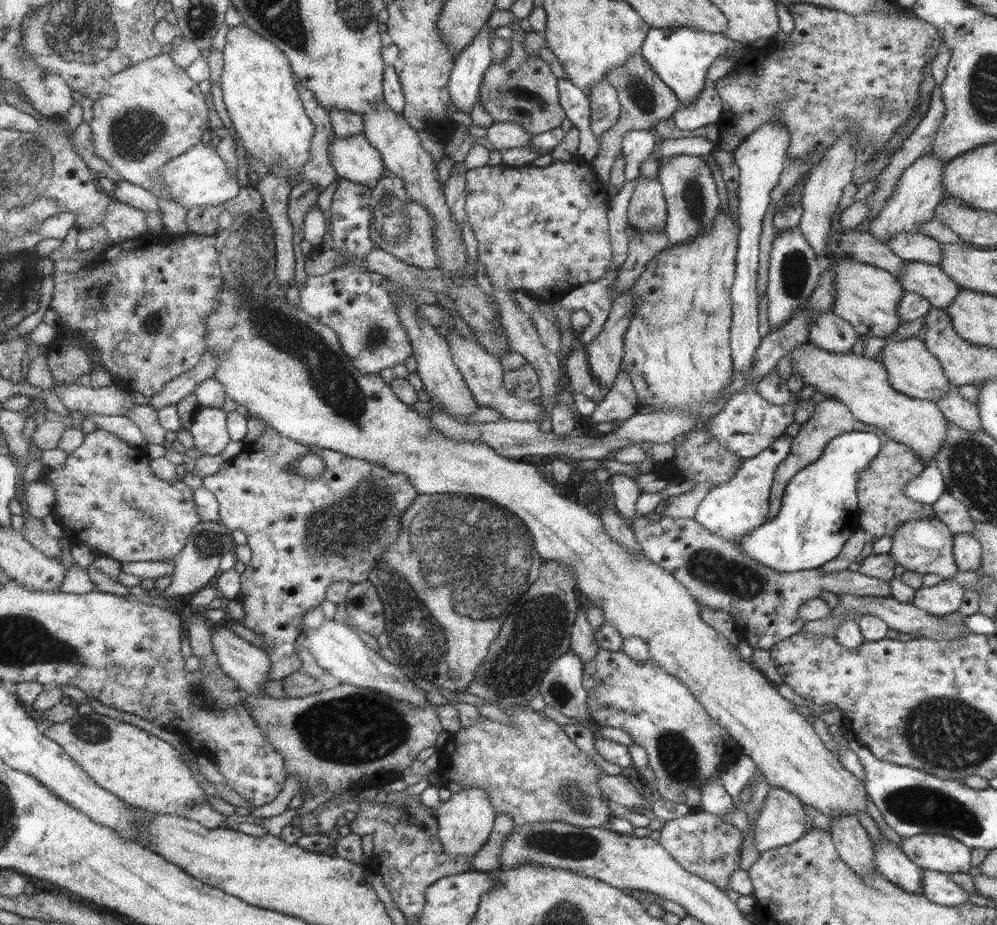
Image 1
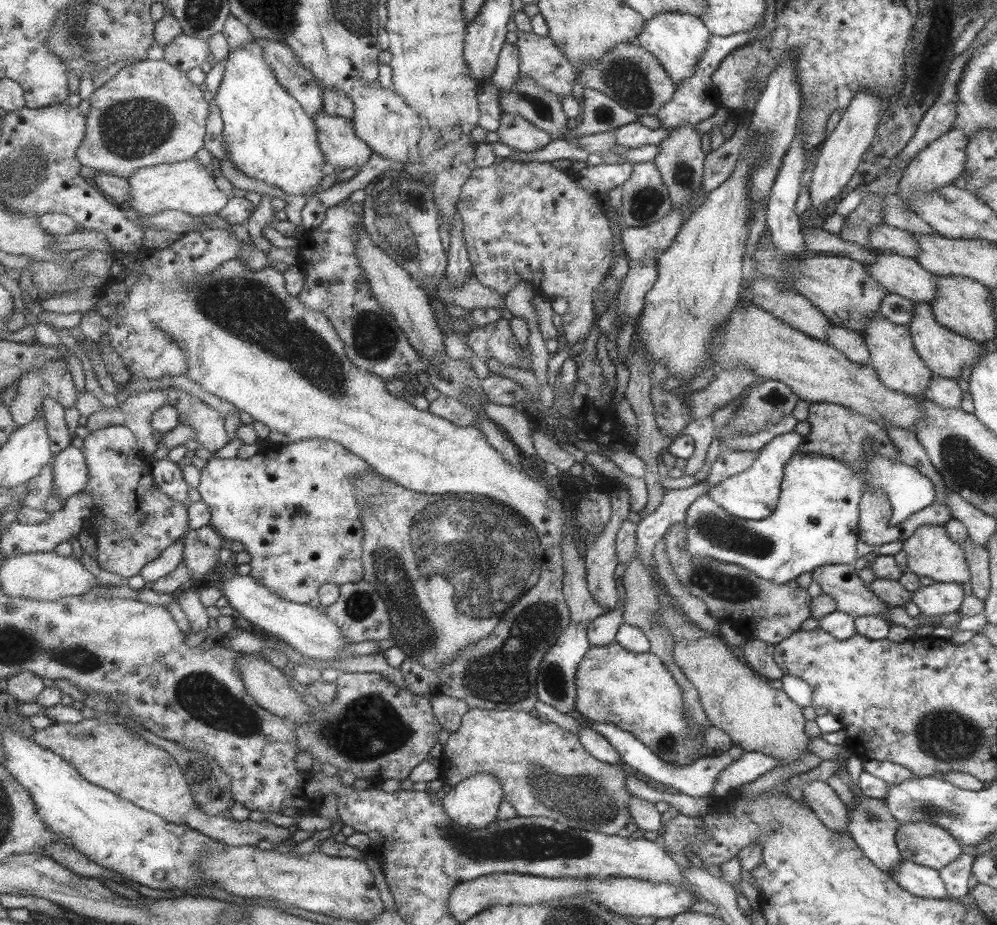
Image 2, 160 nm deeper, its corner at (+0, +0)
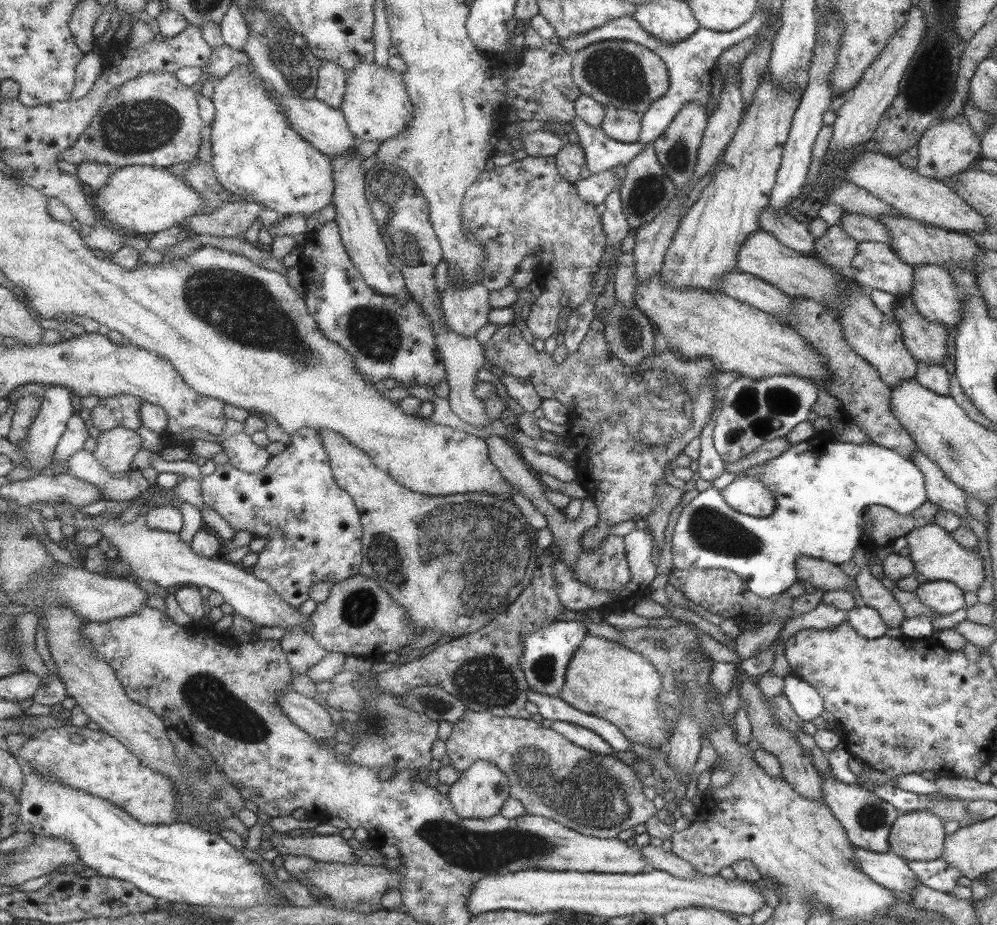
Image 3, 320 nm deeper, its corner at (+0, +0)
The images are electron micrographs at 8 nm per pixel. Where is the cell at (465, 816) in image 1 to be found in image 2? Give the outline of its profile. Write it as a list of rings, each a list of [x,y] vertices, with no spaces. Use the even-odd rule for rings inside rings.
[[[478,772],[454,784],[442,798],[442,805],[451,822],[465,829],[480,829],[497,820],[503,798],[500,780]]]

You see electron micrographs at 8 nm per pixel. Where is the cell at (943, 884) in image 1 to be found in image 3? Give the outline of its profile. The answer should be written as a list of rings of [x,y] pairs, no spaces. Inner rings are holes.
[[[852,846],[852,863],[869,880],[875,881],[875,884],[882,885],[889,891],[911,894],[913,888],[922,885],[909,870],[903,858],[890,850],[878,853]]]

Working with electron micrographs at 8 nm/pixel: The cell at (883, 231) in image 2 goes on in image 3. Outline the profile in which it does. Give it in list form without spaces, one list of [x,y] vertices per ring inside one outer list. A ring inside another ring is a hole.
[[[843,212],[837,221],[846,235],[857,243],[876,242],[887,243],[890,239],[889,232],[886,231],[885,225],[877,219],[872,219],[863,214],[851,214]]]

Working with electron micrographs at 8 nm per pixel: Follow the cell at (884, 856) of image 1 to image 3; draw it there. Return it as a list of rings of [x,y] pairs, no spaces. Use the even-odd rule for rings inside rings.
[[[820,776],[823,784],[822,800],[830,807],[835,820],[842,825],[843,832],[852,844],[862,849],[869,849],[873,852],[884,853],[889,851],[888,832],[896,819],[896,808],[893,808],[888,802],[881,800],[871,790],[856,783],[843,783],[839,779]]]

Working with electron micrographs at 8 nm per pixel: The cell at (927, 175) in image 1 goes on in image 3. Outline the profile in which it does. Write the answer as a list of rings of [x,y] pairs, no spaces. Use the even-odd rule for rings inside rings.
[[[955,115],[933,123],[918,140],[918,163],[915,170],[924,177],[942,180],[958,172],[966,171],[981,155],[981,138],[975,134],[966,117]]]

